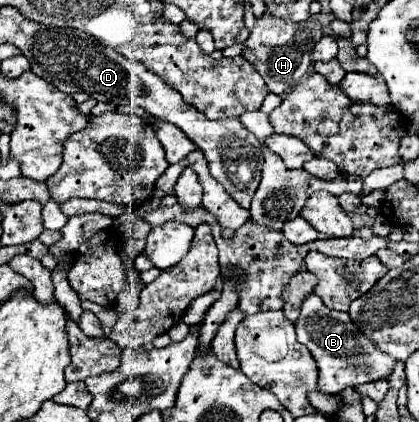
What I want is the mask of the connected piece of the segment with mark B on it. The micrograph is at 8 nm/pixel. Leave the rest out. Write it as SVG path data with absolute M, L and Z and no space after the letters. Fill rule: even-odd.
M308 295L302 303L300 319L296 323L298 341L308 347L312 357L318 363L318 391L326 395L342 393L348 387L358 387L360 383L388 379L392 367L398 363L396 359L388 357L384 351L372 343L372 339L364 337L364 333L352 323L348 313L340 313L328 309L316 295Z

